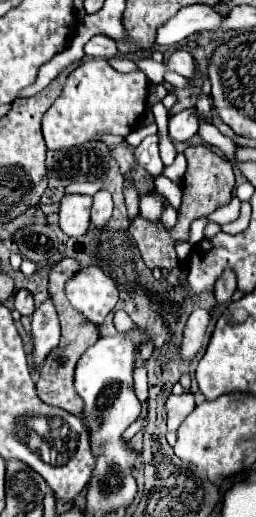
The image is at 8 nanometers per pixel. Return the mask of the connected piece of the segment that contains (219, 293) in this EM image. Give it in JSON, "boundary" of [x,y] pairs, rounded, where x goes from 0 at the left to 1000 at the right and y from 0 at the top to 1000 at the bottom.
{"boundary":[[[875,520],[875,528],[859,532],[859,540],[836,547],[836,571],[852,586],[883,586],[898,582],[906,567],[922,563],[922,532],[906,520]]]}

